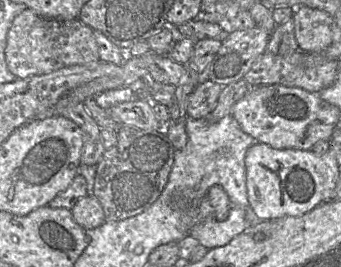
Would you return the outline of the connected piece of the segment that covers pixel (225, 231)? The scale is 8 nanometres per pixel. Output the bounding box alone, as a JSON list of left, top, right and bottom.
[189,202,246,249]

